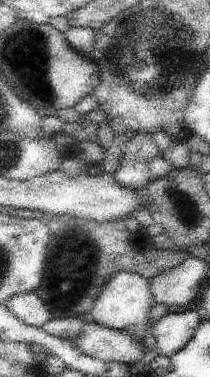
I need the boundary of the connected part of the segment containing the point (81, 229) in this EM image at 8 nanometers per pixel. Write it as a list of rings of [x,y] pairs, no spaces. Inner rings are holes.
[[[44,214],[41,219],[48,225],[51,236],[43,278],[34,292],[52,309],[56,318],[82,317],[90,312],[112,274],[122,270],[136,272],[151,282],[157,275],[174,269],[190,256],[189,251],[180,251],[171,244],[163,249],[152,247],[146,229],[140,227],[137,232],[130,232],[124,220],[99,222],[66,214]]]

